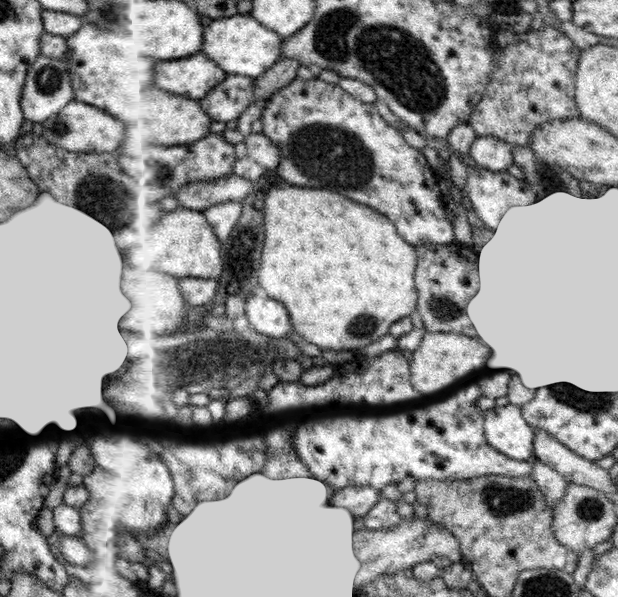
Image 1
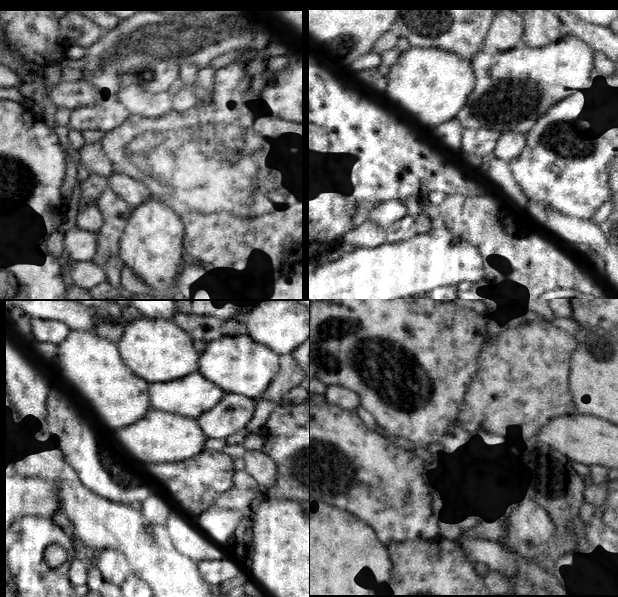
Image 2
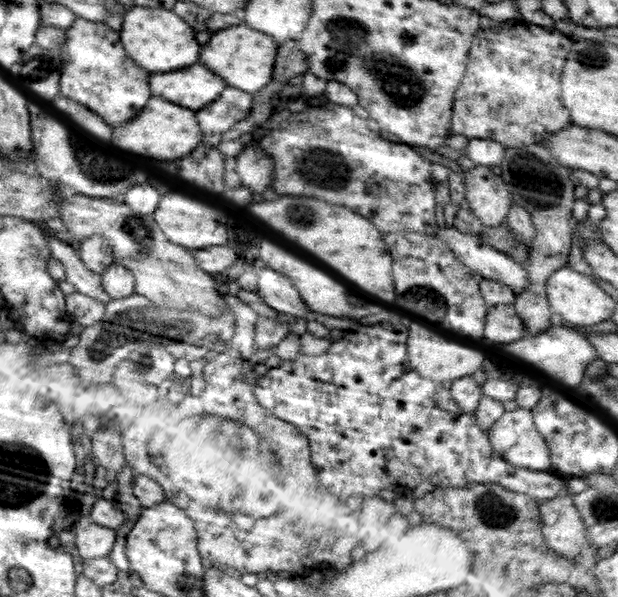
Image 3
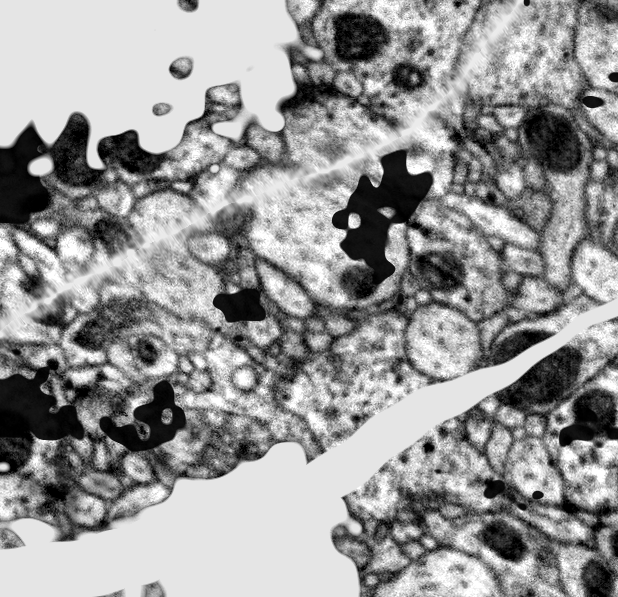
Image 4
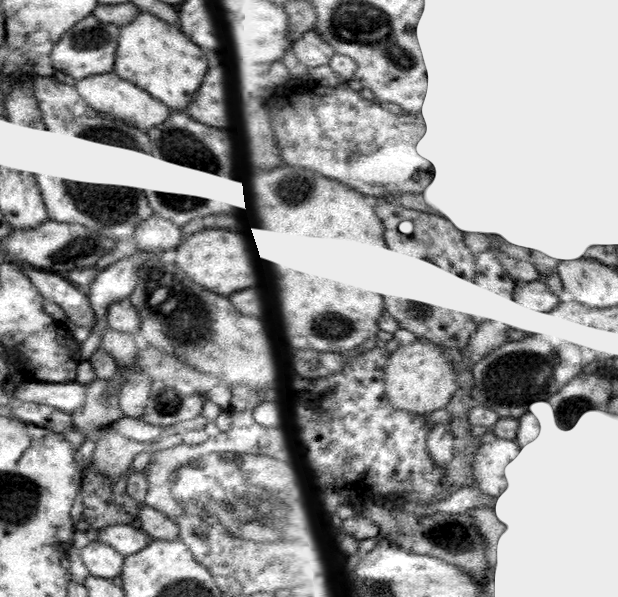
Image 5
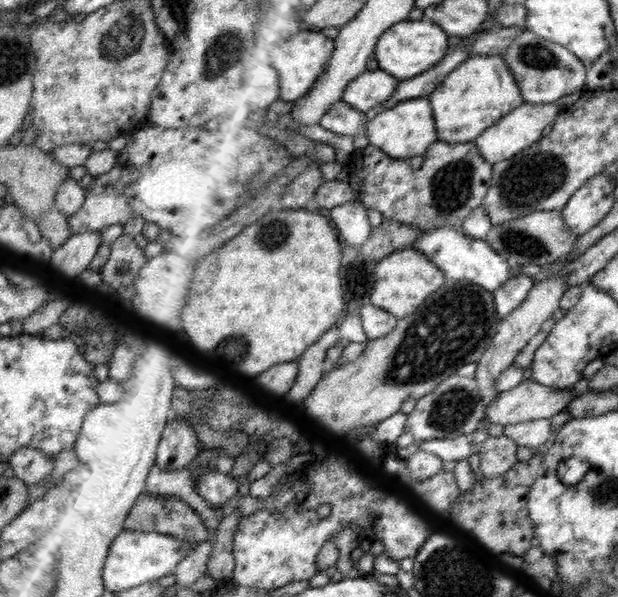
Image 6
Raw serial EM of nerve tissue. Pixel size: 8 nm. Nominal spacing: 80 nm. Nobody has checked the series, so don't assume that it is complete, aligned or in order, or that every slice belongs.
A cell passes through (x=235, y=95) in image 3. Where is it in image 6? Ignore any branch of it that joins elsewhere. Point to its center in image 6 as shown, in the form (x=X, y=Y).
(x=342, y=119)

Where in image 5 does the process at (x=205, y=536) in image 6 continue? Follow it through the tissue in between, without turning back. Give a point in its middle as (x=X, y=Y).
(x=449, y=536)

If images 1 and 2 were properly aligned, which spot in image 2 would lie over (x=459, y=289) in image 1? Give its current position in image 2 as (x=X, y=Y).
(x=439, y=587)

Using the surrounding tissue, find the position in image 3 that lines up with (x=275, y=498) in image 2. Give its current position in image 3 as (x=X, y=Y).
(x=261, y=201)

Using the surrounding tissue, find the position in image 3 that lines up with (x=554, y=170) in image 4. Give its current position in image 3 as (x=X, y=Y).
(x=538, y=206)

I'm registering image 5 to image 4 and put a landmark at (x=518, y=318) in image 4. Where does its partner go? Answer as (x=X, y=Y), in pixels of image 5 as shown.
(x=497, y=339)

